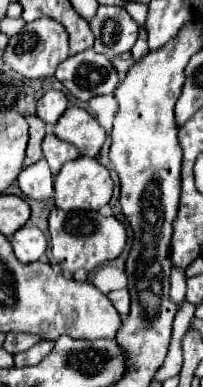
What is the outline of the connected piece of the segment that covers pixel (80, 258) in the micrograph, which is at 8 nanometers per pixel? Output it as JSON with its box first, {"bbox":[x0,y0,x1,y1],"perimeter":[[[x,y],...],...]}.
{"bbox":[49,209,127,273],"perimeter":[[[53,209],[49,215],[49,237],[55,263],[69,273],[75,273],[79,269],[93,271],[95,267],[117,259],[127,245],[127,231],[121,221],[117,221],[113,215],[103,217],[101,213],[91,211],[67,213],[61,209]]]}

